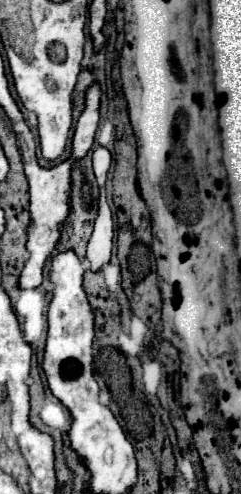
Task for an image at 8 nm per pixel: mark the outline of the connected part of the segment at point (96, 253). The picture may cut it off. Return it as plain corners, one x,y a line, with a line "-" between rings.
100,196
98,205
98,215
96,223
94,223
94,231
92,237
88,241
88,249
86,249
86,259
88,259
88,267
92,271
98,271
104,263
110,261
114,244
114,224
112,211
105,196

